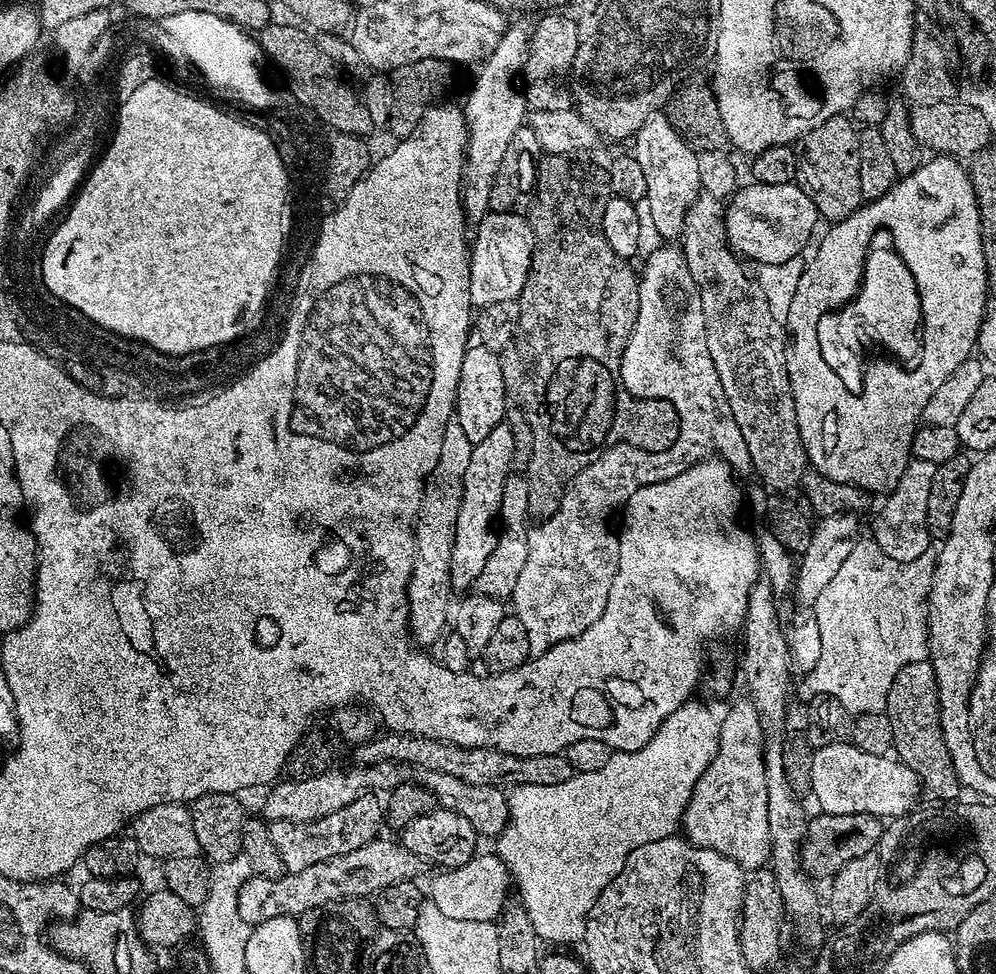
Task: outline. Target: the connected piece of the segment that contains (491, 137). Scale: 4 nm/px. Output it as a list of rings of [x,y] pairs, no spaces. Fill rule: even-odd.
[[[516,24],[507,27],[502,42],[475,69],[476,81],[468,92],[468,101],[462,104],[464,120],[468,124],[468,149],[464,152],[464,177],[460,179],[460,197],[464,218],[475,226],[490,210],[490,190],[498,174],[498,162],[506,155],[510,138],[526,124],[526,105],[523,91],[518,87],[524,63],[528,57],[529,29]]]

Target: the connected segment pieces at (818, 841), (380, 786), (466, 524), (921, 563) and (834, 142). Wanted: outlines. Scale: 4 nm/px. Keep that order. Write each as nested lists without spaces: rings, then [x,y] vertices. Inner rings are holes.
[[[821,811],[808,822],[808,834],[800,847],[800,864],[809,876],[827,881],[838,874],[846,862],[875,853],[884,837],[885,821],[874,814],[832,814]]]
[[[392,760],[351,767],[342,769],[343,767],[337,766],[326,774],[318,774],[314,778],[305,780],[289,778],[273,783],[267,789],[269,792],[264,800],[263,819],[268,822],[285,820],[295,824],[305,824],[311,820],[326,818],[334,814],[334,810],[342,810],[342,806],[350,806],[354,798],[362,798],[369,794],[387,794],[399,784],[411,781],[430,790],[439,807],[450,810],[454,814],[462,814],[462,818],[466,818],[466,822],[474,826],[477,837],[495,838],[508,824],[508,797],[499,787],[491,784],[462,782],[462,778],[454,778],[454,774],[446,774],[442,770],[413,768],[410,764],[396,764]]]
[[[505,422],[494,426],[488,437],[472,445],[466,478],[462,482],[462,510],[458,510],[454,550],[450,550],[450,582],[456,594],[467,593],[475,585],[496,545],[502,486],[506,486],[506,478],[513,475],[512,459],[516,456],[516,436],[510,424]]]
[[[881,548],[876,552],[852,550],[846,558],[850,570],[838,570],[830,578],[830,586],[818,594],[814,615],[818,634],[822,634],[822,654],[807,673],[804,684],[817,697],[834,698],[850,714],[882,712],[886,694],[902,666],[929,659],[928,596],[932,593],[932,579],[936,573],[936,556],[931,551],[914,558],[914,562],[894,562]]]
[[[847,115],[835,116],[822,126],[814,126],[795,141],[798,170],[796,180],[800,189],[814,202],[821,221],[835,222],[850,218],[865,203],[862,194],[862,173],[858,170],[860,134],[857,125]]]

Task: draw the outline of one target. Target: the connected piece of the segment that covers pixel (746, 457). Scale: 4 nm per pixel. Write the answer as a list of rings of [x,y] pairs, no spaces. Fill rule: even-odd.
[[[656,246],[649,251],[652,253],[644,264],[644,272],[642,268],[639,273],[638,318],[624,347],[619,374],[621,384],[631,396],[670,402],[680,419],[680,433],[674,446],[665,452],[643,452],[641,448],[631,448],[629,444],[615,444],[613,448],[607,448],[597,460],[586,466],[586,470],[569,482],[558,510],[554,510],[547,520],[529,527],[526,562],[512,591],[510,608],[512,604],[511,611],[520,619],[522,626],[526,626],[526,638],[530,642],[533,657],[541,656],[558,642],[573,640],[594,626],[598,618],[602,618],[602,610],[606,610],[606,598],[610,598],[610,590],[616,587],[620,557],[618,517],[628,499],[637,495],[641,488],[664,484],[711,456],[726,461],[733,473],[753,471],[750,450],[746,450],[746,438],[742,438],[734,420],[718,371],[714,368],[714,358],[706,346],[706,318],[702,310],[700,287],[694,278],[690,278],[683,251],[676,246],[662,247]]]

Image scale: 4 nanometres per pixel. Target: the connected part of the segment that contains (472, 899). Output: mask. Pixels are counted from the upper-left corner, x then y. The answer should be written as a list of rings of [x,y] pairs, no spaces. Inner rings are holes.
[[[477,854],[462,866],[446,868],[437,873],[428,884],[428,892],[426,888],[426,896],[432,904],[438,906],[438,910],[442,910],[442,914],[446,914],[449,918],[462,918],[462,922],[495,921],[500,911],[504,909],[504,905],[509,903],[508,868],[495,854],[489,856]]]

